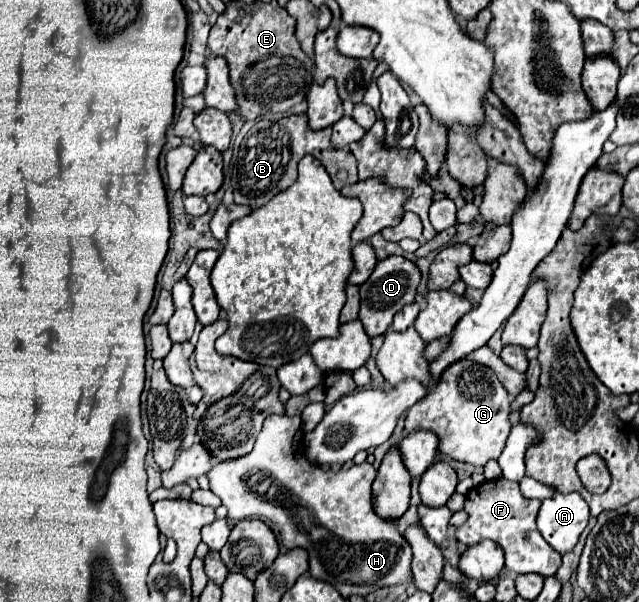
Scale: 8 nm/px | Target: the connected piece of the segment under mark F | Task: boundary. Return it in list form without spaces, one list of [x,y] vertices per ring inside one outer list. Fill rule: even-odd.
[[[504,477],[484,481],[482,485],[476,485],[468,491],[464,505],[468,521],[458,527],[456,537],[466,545],[474,545],[484,539],[496,541],[504,549],[506,569],[514,573],[540,573],[544,577],[556,575],[562,557],[544,541],[536,529],[536,515],[540,505],[542,503],[538,499],[524,499],[516,481],[508,481]]]

